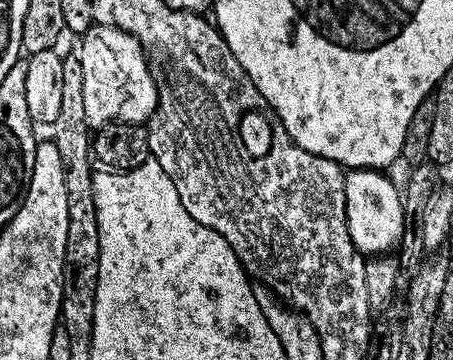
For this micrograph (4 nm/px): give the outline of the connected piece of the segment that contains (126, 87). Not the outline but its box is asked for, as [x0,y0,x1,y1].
[77,23,159,129]

